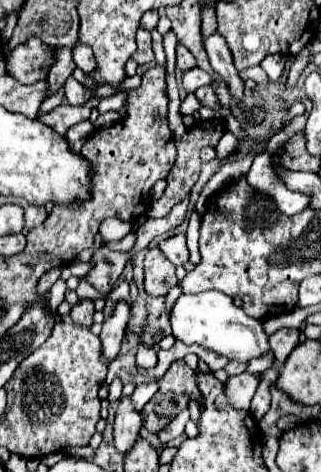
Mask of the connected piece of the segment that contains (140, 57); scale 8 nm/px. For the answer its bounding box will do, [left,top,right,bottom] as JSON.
[133,28,153,64]

